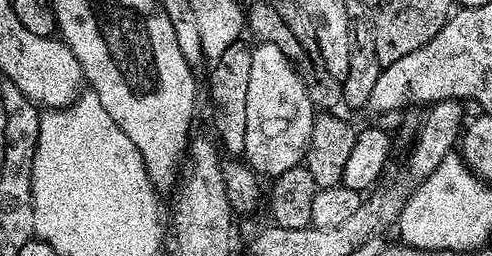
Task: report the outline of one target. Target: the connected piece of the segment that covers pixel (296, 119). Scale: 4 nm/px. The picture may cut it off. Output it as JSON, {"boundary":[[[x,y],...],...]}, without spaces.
{"boundary":[[[256,42],[251,47],[253,62],[249,93],[245,100],[245,149],[242,158],[256,176],[274,177],[293,169],[295,153],[301,153],[305,139],[313,133],[317,108],[311,103],[299,71],[277,49],[277,45]]]}

